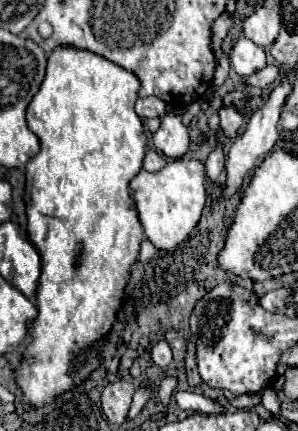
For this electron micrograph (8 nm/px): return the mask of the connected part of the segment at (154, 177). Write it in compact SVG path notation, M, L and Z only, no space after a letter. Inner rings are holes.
M170 160L160 172L140 172L130 182L130 200L138 212L138 220L146 238L156 250L174 250L184 242L198 224L206 204L206 170L198 160Z

